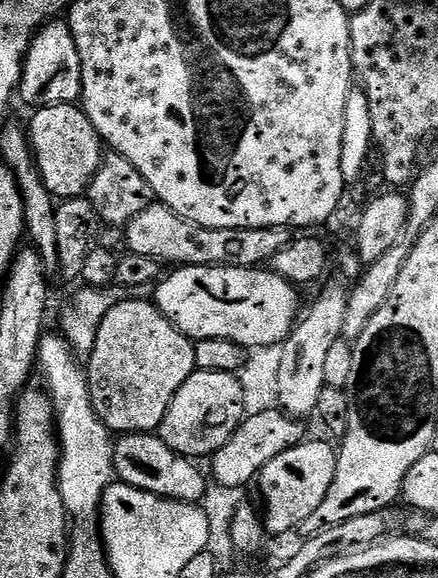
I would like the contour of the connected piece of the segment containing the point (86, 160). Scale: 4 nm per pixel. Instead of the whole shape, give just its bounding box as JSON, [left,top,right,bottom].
[27,103,103,201]

